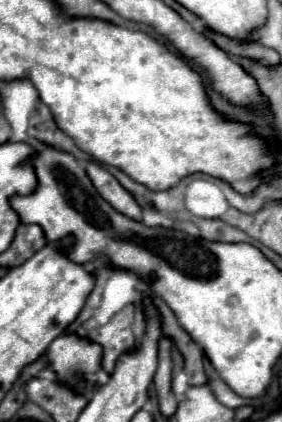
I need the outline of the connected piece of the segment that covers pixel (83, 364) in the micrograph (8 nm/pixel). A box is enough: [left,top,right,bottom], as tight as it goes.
[43,331,103,395]

